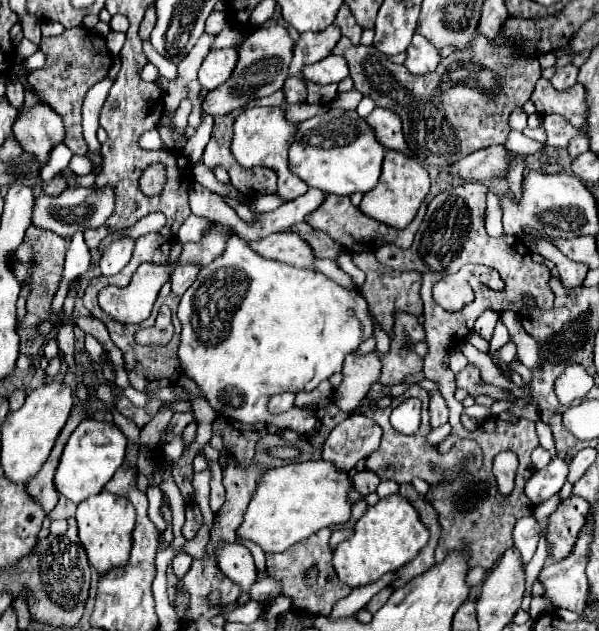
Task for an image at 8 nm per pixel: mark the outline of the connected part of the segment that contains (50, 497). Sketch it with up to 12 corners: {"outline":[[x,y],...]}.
{"outline":[[75,407],[43,471],[27,483],[29,497],[49,515],[59,501],[53,475],[63,447],[83,419],[83,409]]}

